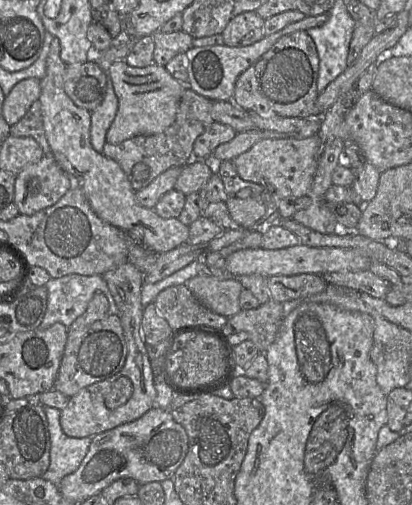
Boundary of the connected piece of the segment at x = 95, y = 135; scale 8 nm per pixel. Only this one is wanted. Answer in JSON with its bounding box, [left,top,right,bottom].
[91,77,118,153]

